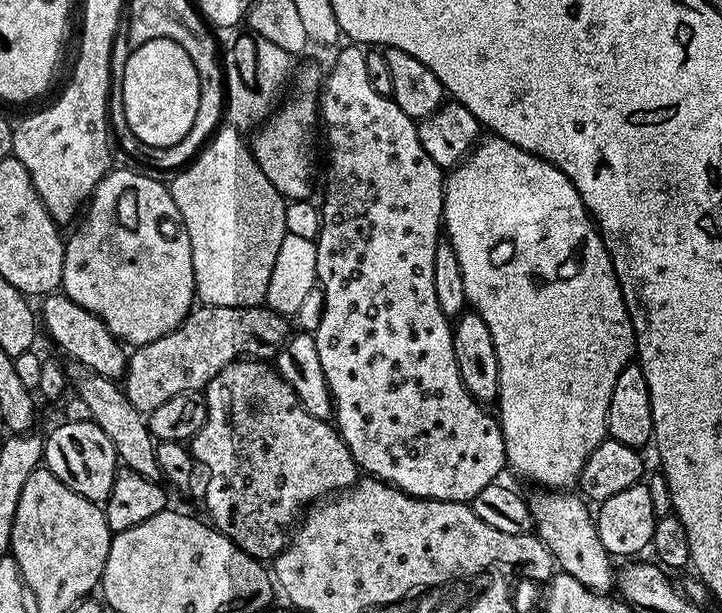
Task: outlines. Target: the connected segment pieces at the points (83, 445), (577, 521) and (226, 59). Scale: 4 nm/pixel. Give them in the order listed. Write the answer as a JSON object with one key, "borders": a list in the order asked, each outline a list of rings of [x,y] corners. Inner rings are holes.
{"borders":[[[[91,419],[60,422],[52,433],[47,433],[43,463],[58,479],[66,482],[66,486],[70,486],[74,494],[82,494],[82,498],[97,502],[108,499],[118,471],[118,459],[114,446]]],[[[536,490],[533,496],[527,497],[527,501],[535,535],[548,548],[555,567],[570,574],[570,578],[578,578],[578,582],[592,592],[611,593],[614,588],[614,560],[598,538],[593,509],[572,490]]],[[[223,29],[220,34],[222,66],[225,70],[226,120],[239,130],[255,129],[277,107],[294,56],[264,37],[236,34],[235,29]]]]}

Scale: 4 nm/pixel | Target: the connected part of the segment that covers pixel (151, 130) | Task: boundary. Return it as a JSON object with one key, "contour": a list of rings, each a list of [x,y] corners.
{"contour":[[[154,38],[131,49],[125,66],[122,102],[130,130],[148,149],[169,148],[182,142],[190,134],[190,126],[194,126],[199,101],[198,70],[194,70],[190,55],[178,42]]]}

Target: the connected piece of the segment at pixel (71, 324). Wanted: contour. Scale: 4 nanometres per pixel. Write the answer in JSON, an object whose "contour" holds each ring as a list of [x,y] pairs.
{"contour":[[[49,294],[43,297],[38,316],[42,321],[42,328],[48,331],[53,342],[68,356],[86,366],[87,371],[98,374],[111,381],[123,379],[127,368],[127,351],[110,334],[110,330],[100,318],[90,314],[82,306],[78,306],[68,296],[63,294]]]}

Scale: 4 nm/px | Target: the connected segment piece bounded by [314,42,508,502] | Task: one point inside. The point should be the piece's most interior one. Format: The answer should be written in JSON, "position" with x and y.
{"position":[387,354]}

